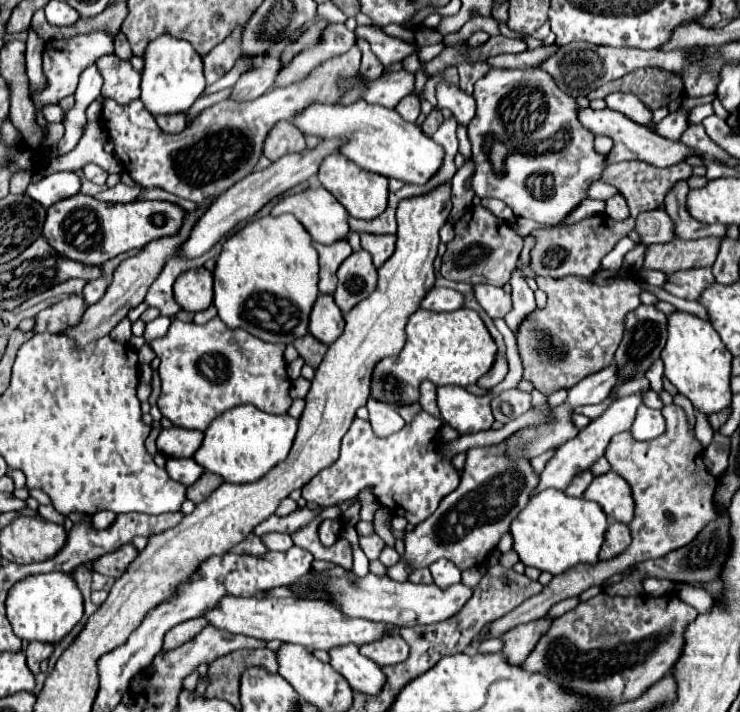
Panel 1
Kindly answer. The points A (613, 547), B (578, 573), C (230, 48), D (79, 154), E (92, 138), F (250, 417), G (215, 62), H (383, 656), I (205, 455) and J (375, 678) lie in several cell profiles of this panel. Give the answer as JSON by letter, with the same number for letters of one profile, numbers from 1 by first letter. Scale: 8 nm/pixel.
{"A":1,"B":2,"C":3,"D":4,"E":4,"F":5,"G":3,"H":6,"I":5,"J":7}

